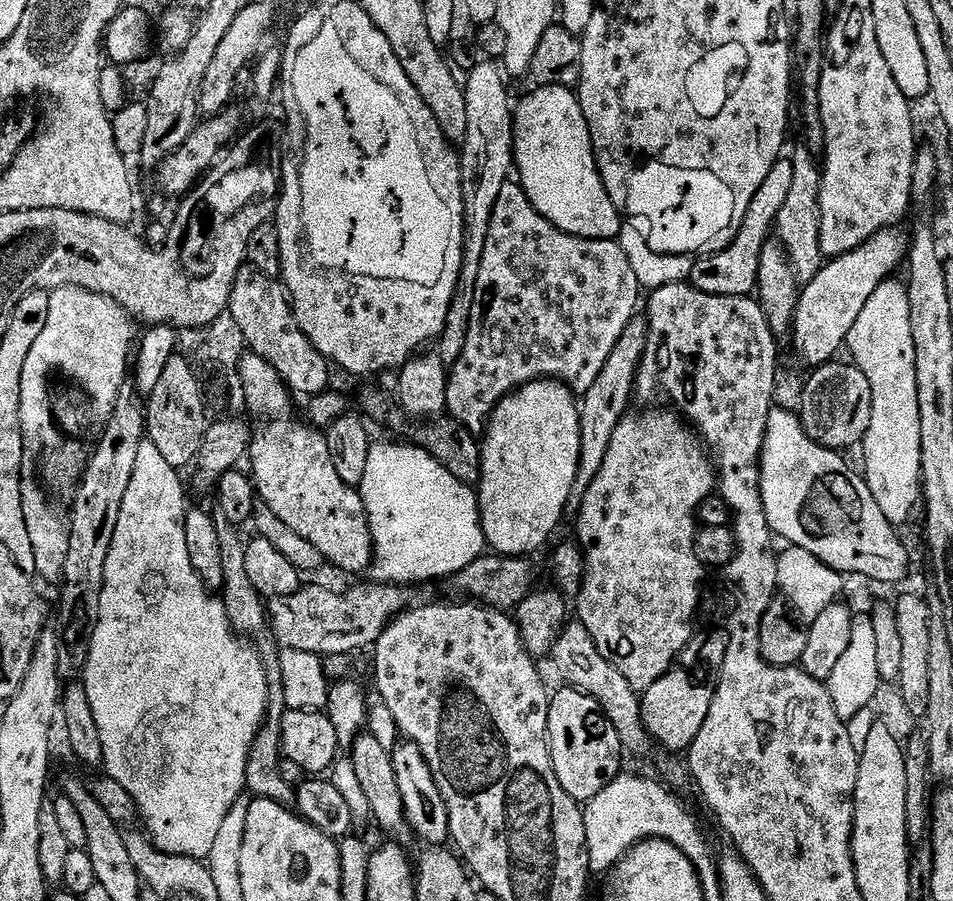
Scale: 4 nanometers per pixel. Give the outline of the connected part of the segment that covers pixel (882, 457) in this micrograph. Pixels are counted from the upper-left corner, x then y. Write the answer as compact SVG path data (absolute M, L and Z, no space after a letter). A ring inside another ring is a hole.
M885 282L878 286L878 290L874 290L874 294L870 294L870 299L866 302L866 306L862 306L862 314L858 314L858 322L854 322L854 326L850 326L850 334L846 341L846 352L849 352L851 363L855 364L858 370L862 370L862 374L866 374L866 382L870 382L870 390L872 391L872 409L870 410L870 422L872 425L868 427L868 432L864 435L862 441L862 449L864 448L864 468L862 467L862 475L865 482L870 486L870 494L874 494L882 506L882 514L886 514L886 518L893 526L901 526L912 516L912 500L919 501L922 496L922 473L920 470L920 455L922 454L922 422L918 414L918 374L916 373L916 351L914 350L914 334L910 326L910 298L908 297L907 287L903 283L892 284L893 282ZM880 412L884 416L888 416L888 421L884 421L880 417Z

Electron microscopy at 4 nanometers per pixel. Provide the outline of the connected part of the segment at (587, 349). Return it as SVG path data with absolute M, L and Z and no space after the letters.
M509 182L502 186L502 194L498 194L498 202L494 206L494 218L490 218L490 234L486 234L486 254L482 254L482 266L478 270L478 282L474 286L474 310L470 310L470 326L466 334L466 346L462 350L462 356L448 372L448 385L446 386L446 412L451 419L457 420L466 430L473 434L483 433L488 426L488 420L492 417L493 410L504 396L516 391L523 384L531 380L547 378L559 380L568 385L573 393L583 394L594 386L594 378L602 374L602 366L606 366L606 358L610 358L610 350L622 338L622 330L637 315L636 303L640 300L642 289L638 278L634 278L634 270L630 267L630 258L622 250L622 246L616 240L591 240L590 238L578 238L558 230L530 202L519 183Z

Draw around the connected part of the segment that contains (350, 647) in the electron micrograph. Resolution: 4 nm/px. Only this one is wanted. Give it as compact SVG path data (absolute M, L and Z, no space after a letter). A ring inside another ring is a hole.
M358 583L344 593L330 593L324 588L301 586L294 594L273 596L267 601L268 623L272 626L272 634L276 637L281 649L308 651L321 658L347 657L348 652L356 652L359 648L371 649L376 640L386 630L386 626L402 612L408 611L407 587L399 584Z

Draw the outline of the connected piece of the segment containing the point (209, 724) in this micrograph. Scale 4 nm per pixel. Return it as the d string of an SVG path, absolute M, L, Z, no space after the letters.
M145 438L142 446L138 446L138 459L134 461L134 475L130 478L130 487L126 490L126 498L122 498L122 510L118 514L118 526L114 530L114 542L110 542L110 554L106 554L106 574L102 586L102 606L98 610L98 626L90 642L90 658L86 662L86 670L82 683L86 690L86 698L90 698L90 710L94 710L94 722L98 726L98 734L102 734L102 750L104 751L103 771L118 786L126 786L126 790L134 798L139 819L144 820L143 827L151 842L160 852L166 855L192 856L203 861L214 847L214 837L226 819L230 806L246 792L246 762L250 754L250 746L264 725L264 717L268 715L268 687L266 672L262 666L262 658L256 653L255 647L245 637L232 629L230 618L226 614L226 606L219 595L208 591L208 587L198 578L194 570L194 562L190 562L190 550L186 550L186 530L184 529L184 484L180 481L181 473L166 458L162 458L158 446Z

